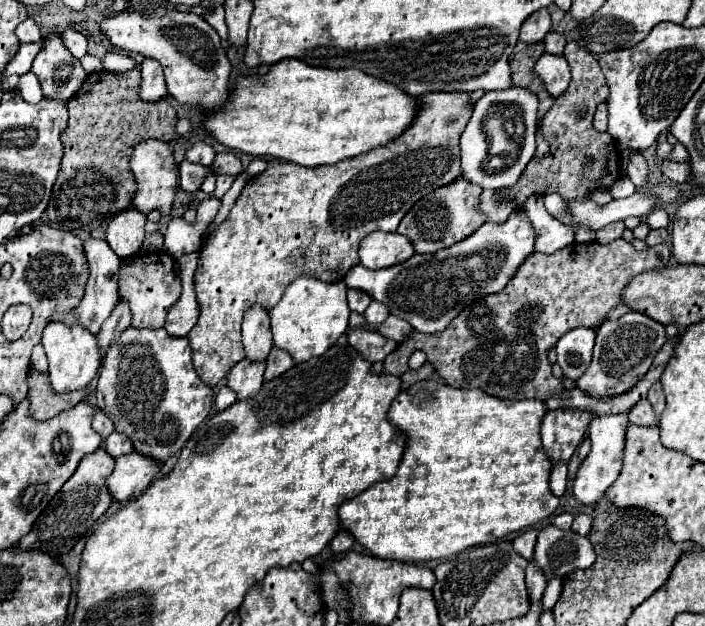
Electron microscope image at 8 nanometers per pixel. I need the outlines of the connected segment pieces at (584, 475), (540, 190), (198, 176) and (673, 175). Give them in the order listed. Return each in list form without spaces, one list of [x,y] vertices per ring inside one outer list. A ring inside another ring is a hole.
[[[607,414],[599,416],[589,426],[589,440],[591,440],[591,452],[581,462],[575,484],[573,484],[573,496],[583,504],[593,504],[601,500],[609,488],[609,484],[615,482],[615,478],[621,474],[621,458],[625,450],[625,428],[629,426],[629,414]]]
[[[569,42],[563,54],[571,66],[571,84],[569,88],[553,102],[549,112],[543,118],[543,134],[551,146],[551,154],[543,160],[531,158],[519,182],[513,188],[499,190],[499,194],[511,196],[513,202],[523,208],[525,198],[533,194],[551,194],[557,192],[563,200],[587,198],[597,188],[611,188],[613,182],[621,176],[619,172],[619,156],[617,146],[609,134],[601,134],[593,130],[591,116],[595,114],[599,102],[605,102],[609,96],[609,86],[599,68],[599,62],[593,54],[581,48],[577,42]],[[579,108],[587,108],[587,116],[579,118]],[[591,160],[591,166],[585,168],[585,162]]]
[[[183,160],[179,166],[179,186],[185,192],[197,192],[201,190],[201,184],[205,180],[205,176],[209,174],[209,168],[193,164],[189,160]]]
[[[663,160],[661,162],[661,174],[669,180],[669,182],[685,182],[687,174],[689,174],[689,164],[687,162],[671,162],[671,160]]]

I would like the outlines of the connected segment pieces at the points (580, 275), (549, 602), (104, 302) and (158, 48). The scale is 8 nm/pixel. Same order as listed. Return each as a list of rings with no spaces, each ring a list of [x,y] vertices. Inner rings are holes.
[[[623,238],[611,244],[575,242],[553,254],[537,252],[519,266],[517,274],[513,276],[513,280],[501,294],[485,296],[477,304],[467,306],[443,332],[423,334],[423,332],[413,330],[397,346],[397,350],[393,350],[385,358],[381,374],[401,376],[409,368],[407,366],[409,356],[415,350],[423,350],[427,354],[427,360],[437,368],[437,374],[453,388],[479,388],[495,398],[511,398],[511,400],[539,398],[543,400],[549,394],[563,390],[561,380],[553,376],[551,364],[547,360],[549,348],[571,328],[577,328],[577,326],[597,328],[605,320],[607,312],[621,302],[621,290],[633,276],[645,270],[651,270],[651,268],[665,268],[667,262],[669,262],[669,246],[665,242],[639,252]],[[521,340],[527,340],[527,350],[513,350],[515,344],[519,344]]]
[[[551,578],[547,582],[545,592],[543,592],[543,608],[545,610],[553,608],[555,602],[557,602],[557,598],[559,598],[559,594],[561,594],[561,578]]]
[[[89,238],[85,242],[85,256],[87,256],[87,264],[89,264],[89,282],[87,282],[87,288],[85,288],[85,298],[71,312],[53,314],[49,321],[61,321],[69,324],[69,326],[81,324],[91,334],[97,334],[101,330],[101,324],[111,314],[111,310],[113,310],[113,306],[117,304],[117,298],[119,298],[119,266],[121,266],[121,260],[109,248],[109,244],[105,240],[95,240],[95,238]]]
[[[151,8],[151,10],[129,10],[113,14],[101,20],[99,30],[105,38],[127,52],[137,52],[143,58],[153,58],[163,66],[165,82],[171,98],[185,108],[201,106],[205,110],[219,108],[229,96],[229,72],[231,64],[225,50],[221,48],[219,34],[201,16],[193,12],[185,14],[177,8]]]

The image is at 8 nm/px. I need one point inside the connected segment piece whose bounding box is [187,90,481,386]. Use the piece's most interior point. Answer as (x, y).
(290, 221)

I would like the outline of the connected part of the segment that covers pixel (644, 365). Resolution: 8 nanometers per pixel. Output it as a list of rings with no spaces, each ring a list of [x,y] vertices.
[[[627,312],[615,322],[603,322],[597,328],[591,364],[575,384],[583,394],[591,398],[609,400],[613,396],[625,394],[637,384],[639,378],[647,374],[657,350],[661,350],[665,342],[667,342],[665,326],[639,312]]]

